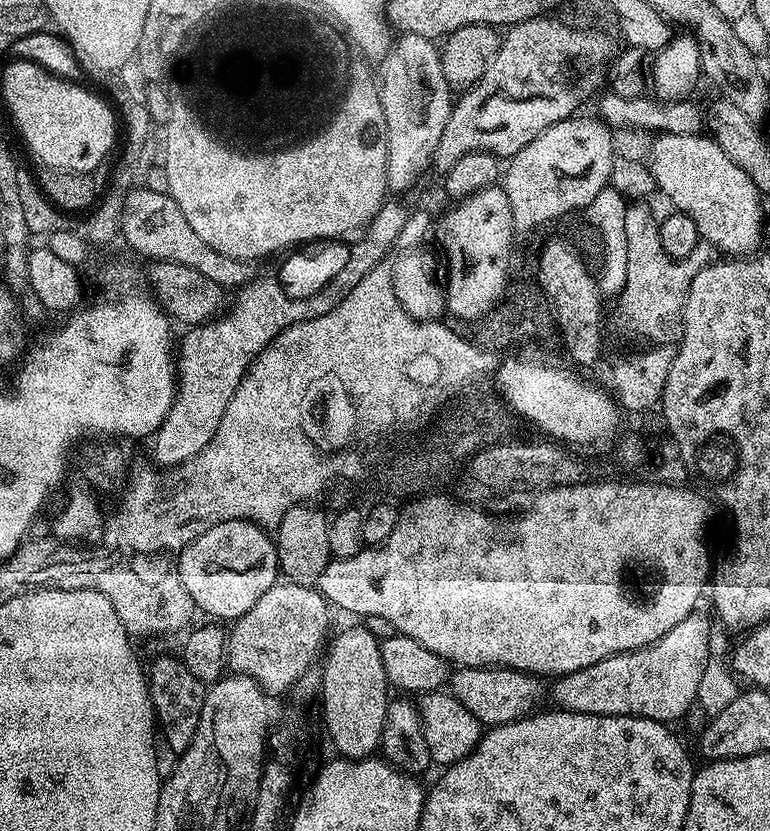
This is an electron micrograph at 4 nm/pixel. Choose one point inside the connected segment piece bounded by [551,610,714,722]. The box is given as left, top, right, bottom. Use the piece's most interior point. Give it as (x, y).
(660, 682)

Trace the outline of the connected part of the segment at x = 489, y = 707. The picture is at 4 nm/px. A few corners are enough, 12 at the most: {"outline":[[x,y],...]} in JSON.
{"outline":[[460,666],[452,695],[497,728],[537,707],[537,677]]}

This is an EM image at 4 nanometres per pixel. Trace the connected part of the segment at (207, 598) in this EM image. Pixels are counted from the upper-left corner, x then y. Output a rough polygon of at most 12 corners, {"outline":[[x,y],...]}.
{"outline":[[218,522],[181,550],[201,613],[234,622],[277,583],[276,542]]}

